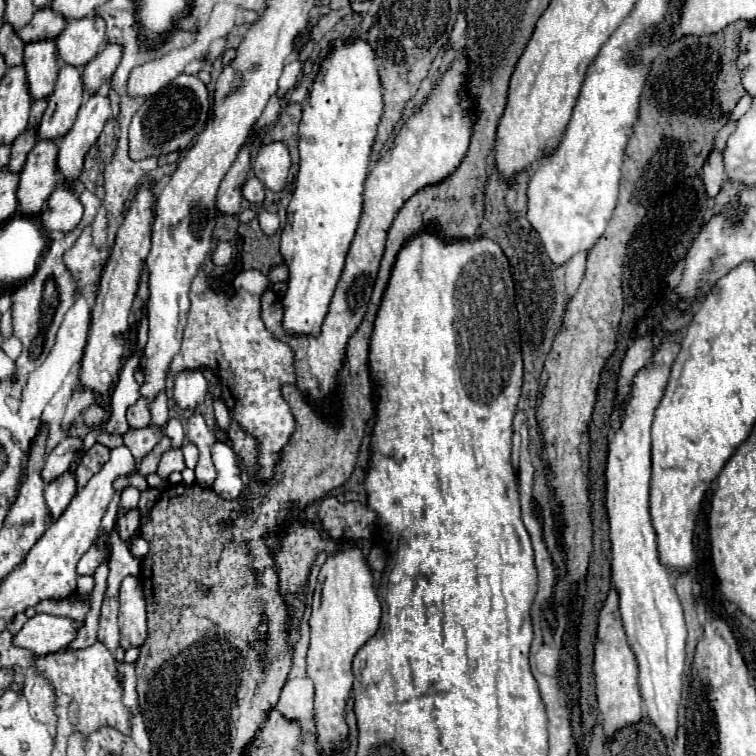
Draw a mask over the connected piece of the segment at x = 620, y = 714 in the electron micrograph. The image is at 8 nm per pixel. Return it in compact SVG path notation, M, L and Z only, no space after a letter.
M616 590L608 592L604 608L600 610L598 638L596 638L596 656L594 656L594 676L596 676L596 702L602 716L602 728L606 742L612 742L614 734L624 726L636 724L642 718L642 698L638 692L638 666L636 658L626 642Z

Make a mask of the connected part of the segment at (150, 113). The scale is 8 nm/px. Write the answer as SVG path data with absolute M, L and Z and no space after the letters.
M190 74L176 76L158 94L148 98L134 114L128 134L130 158L142 160L148 156L160 156L160 152L168 154L174 150L186 150L190 142L204 130L208 114L210 102L208 102L208 88L204 86L204 82L198 80L198 76Z

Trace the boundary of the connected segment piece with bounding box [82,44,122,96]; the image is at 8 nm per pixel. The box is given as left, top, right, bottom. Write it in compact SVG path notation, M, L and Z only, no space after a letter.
M106 44L104 50L82 68L82 84L86 94L98 94L102 84L110 82L116 66L120 64L122 50L116 44Z

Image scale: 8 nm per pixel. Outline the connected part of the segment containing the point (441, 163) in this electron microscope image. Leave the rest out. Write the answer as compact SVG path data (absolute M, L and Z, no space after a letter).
M462 50L460 58L456 58L450 64L450 68L440 76L432 94L404 122L388 152L372 166L364 184L364 194L362 194L364 210L360 216L360 224L350 244L346 266L336 286L334 298L330 302L330 310L324 320L322 332L318 336L292 338L282 330L280 298L270 288L262 294L264 324L274 338L286 342L294 350L294 370L298 376L296 388L304 390L306 394L312 394L312 398L324 398L324 394L332 390L332 382L336 382L336 370L340 370L340 358L344 358L344 346L364 318L374 288L374 280L380 268L380 260L384 254L386 236L396 214L400 212L404 202L412 198L412 194L416 194L426 186L444 182L460 166L460 162L468 152L474 124L478 120L476 100L466 90L468 68L470 68L470 60Z

